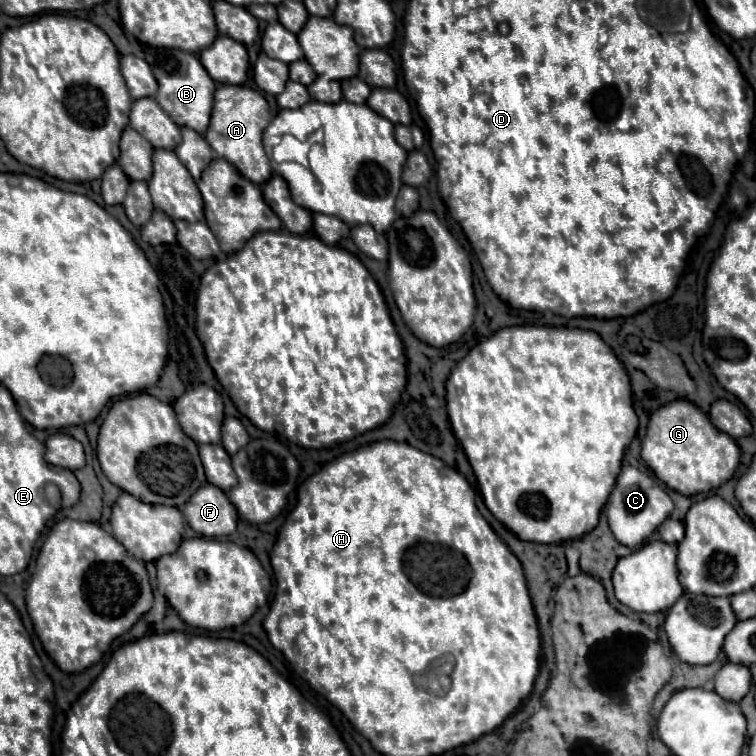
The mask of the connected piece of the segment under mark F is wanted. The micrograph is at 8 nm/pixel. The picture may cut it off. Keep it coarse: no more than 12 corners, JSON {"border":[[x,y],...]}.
{"border":[[201,486],[181,512],[209,538],[237,528],[237,510],[225,492]]}

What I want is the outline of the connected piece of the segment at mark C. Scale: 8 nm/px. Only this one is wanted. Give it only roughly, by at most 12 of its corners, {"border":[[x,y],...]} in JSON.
{"border":[[621,470],[605,504],[617,542],[637,546],[673,510],[657,480]]}

